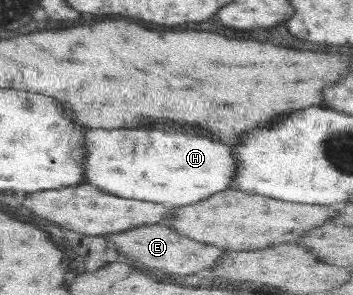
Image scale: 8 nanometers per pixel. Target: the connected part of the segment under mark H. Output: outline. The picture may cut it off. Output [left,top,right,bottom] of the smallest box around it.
[82,127,238,208]

